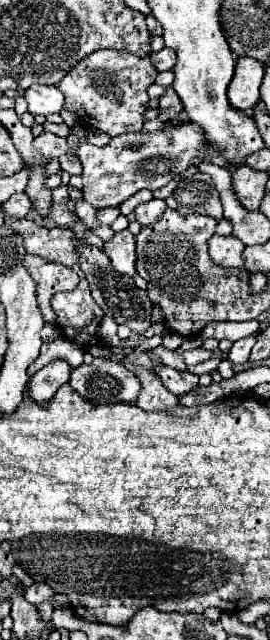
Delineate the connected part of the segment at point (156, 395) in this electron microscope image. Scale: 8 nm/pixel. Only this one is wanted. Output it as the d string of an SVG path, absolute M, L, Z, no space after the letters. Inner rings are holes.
M134 368L134 376L138 376L138 380L142 384L136 406L140 406L142 410L148 410L148 412L152 412L152 410L172 410L174 406L178 406L178 396L170 394L152 370Z

